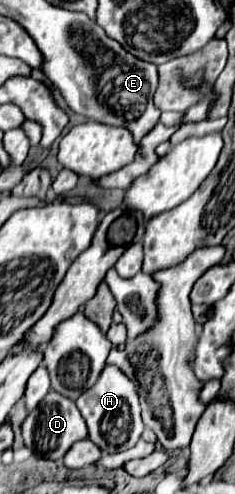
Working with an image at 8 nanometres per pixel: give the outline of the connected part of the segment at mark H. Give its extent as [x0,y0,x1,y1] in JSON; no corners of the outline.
[77,364,143,452]

